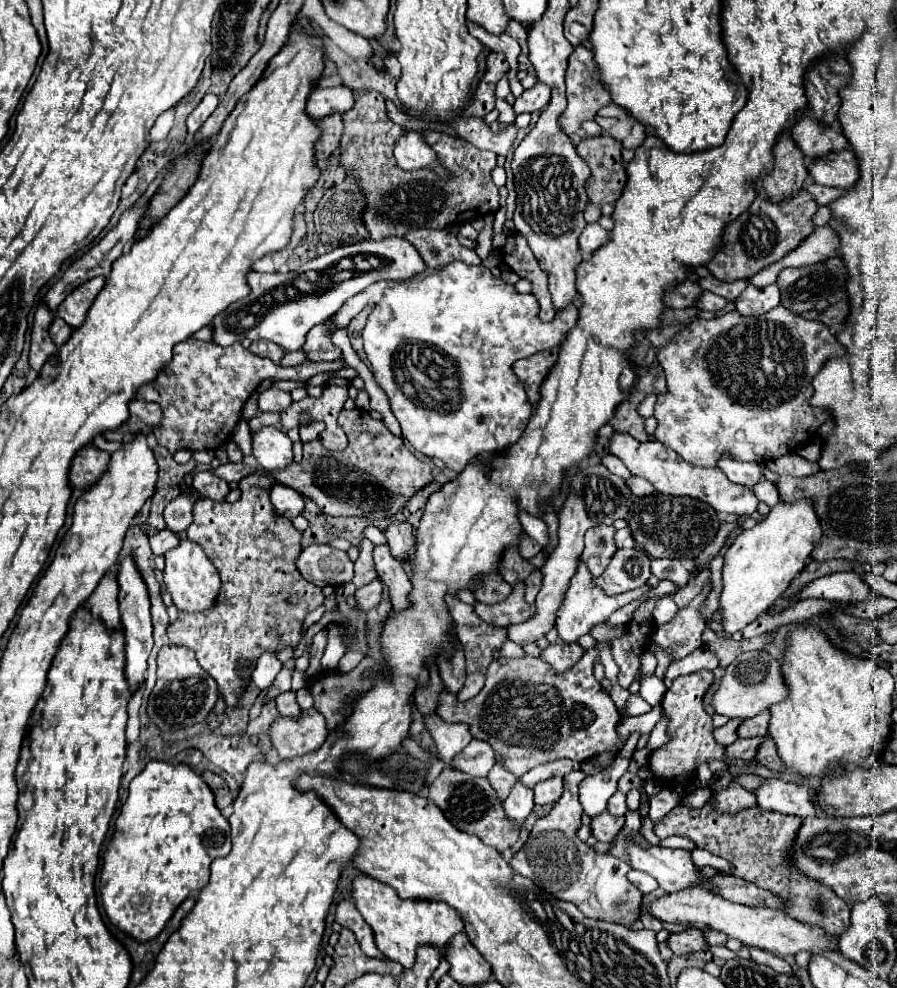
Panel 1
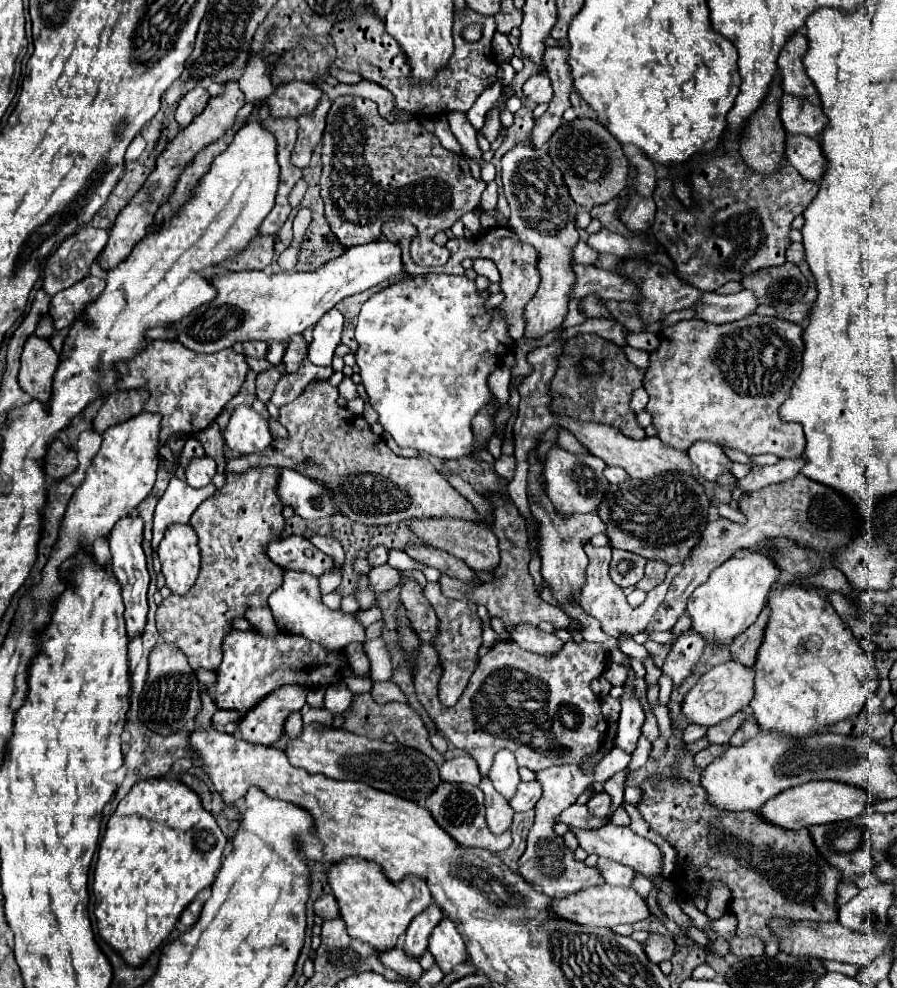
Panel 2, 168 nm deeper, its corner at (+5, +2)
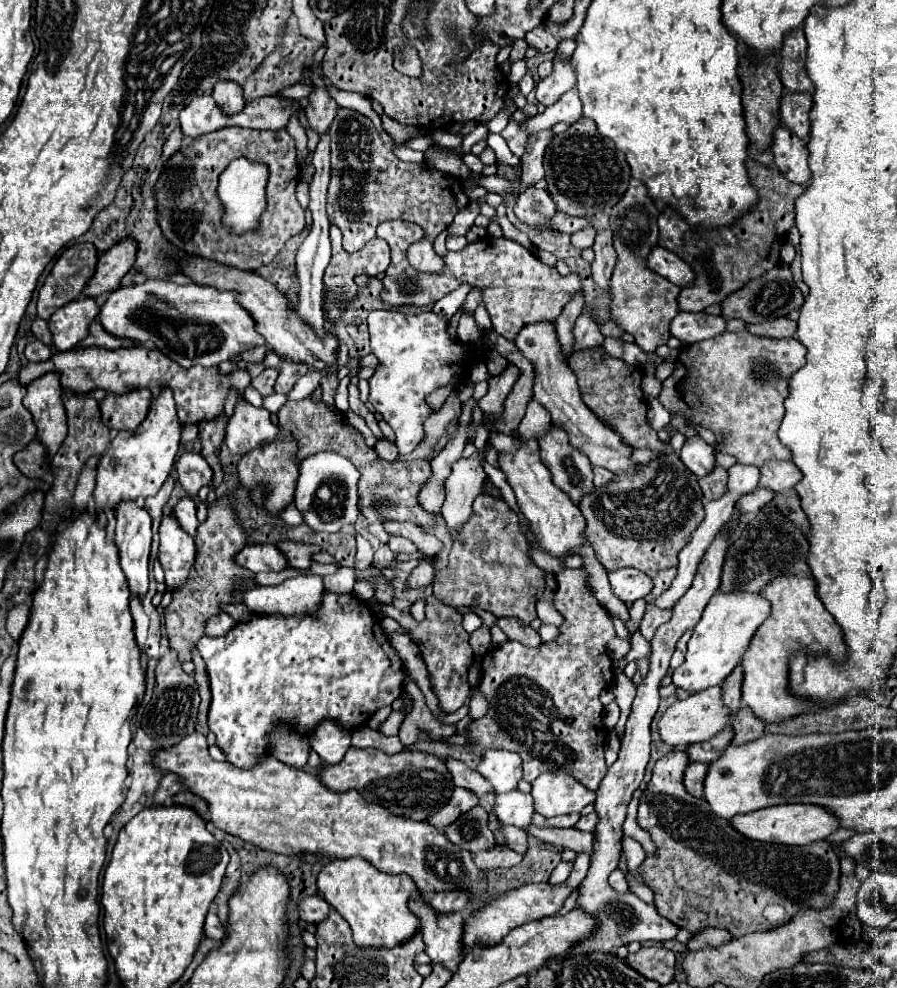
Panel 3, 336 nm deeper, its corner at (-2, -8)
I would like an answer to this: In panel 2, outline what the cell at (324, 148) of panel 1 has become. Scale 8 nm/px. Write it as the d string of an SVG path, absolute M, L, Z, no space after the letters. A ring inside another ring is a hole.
M323 97L311 113L299 117L299 137L297 137L297 143L291 153L291 161L295 167L299 167L299 169L307 167L307 161L311 159L311 151L321 141L329 107L331 107L331 101L327 97Z

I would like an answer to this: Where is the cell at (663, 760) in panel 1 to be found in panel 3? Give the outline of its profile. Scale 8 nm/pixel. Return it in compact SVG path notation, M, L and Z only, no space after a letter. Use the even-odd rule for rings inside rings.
M692 629L686 631L686 633L680 637L680 641L678 641L678 645L676 645L676 651L674 651L674 655L672 655L672 661L670 661L670 667L672 667L672 669L676 669L676 667L680 667L680 665L684 663L684 659L686 659L686 643L688 643L690 635L692 635Z

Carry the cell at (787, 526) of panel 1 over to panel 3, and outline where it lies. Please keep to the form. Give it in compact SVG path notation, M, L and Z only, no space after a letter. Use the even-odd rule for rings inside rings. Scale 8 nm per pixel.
M718 591L712 595L704 613L694 627L694 635L688 641L688 653L684 665L680 665L672 673L672 683L686 691L700 691L712 685L722 683L730 671L740 663L742 655L746 653L756 627L760 627L770 615L770 601L764 599L760 593L750 591Z

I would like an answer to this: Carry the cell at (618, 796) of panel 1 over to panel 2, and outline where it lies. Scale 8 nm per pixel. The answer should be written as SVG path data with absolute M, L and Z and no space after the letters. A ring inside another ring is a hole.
M605 791L597 793L589 799L587 807L589 807L589 813L593 813L593 817L605 817L611 809L611 797Z

